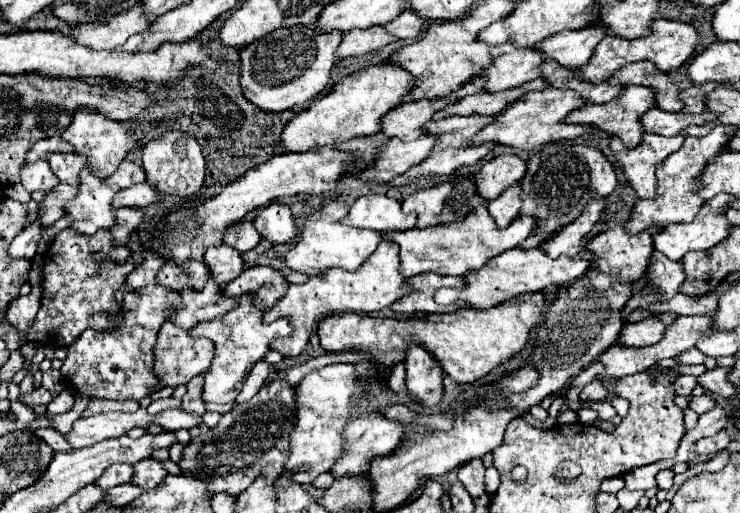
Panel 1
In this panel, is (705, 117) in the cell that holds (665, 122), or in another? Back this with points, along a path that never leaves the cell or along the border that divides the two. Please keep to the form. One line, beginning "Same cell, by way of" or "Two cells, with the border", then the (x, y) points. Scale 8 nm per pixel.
Same cell, by way of (685, 120)

